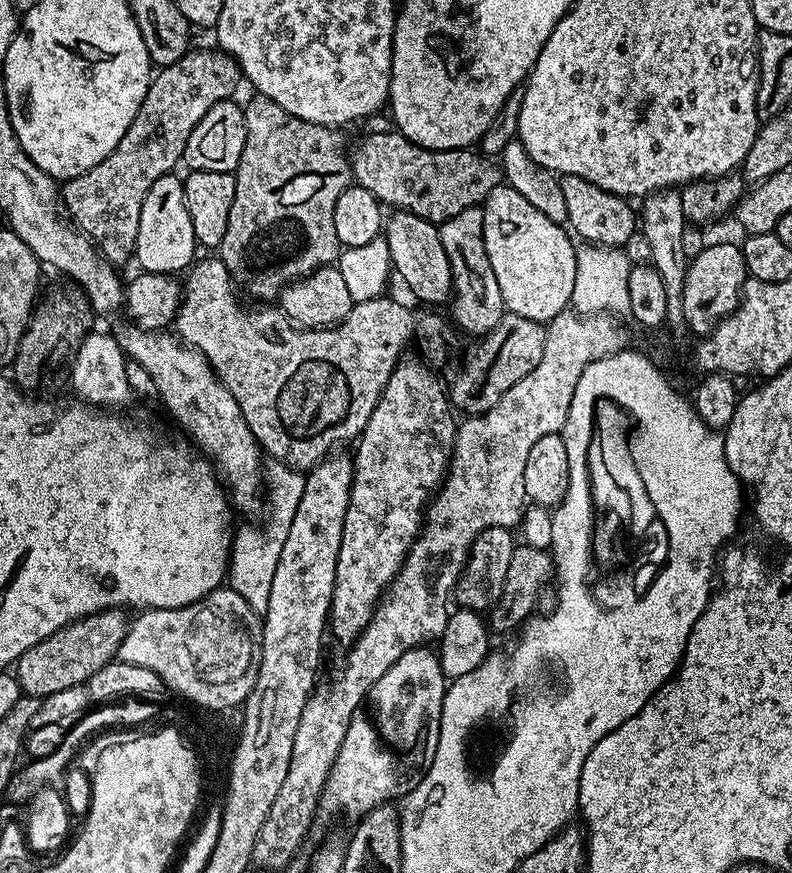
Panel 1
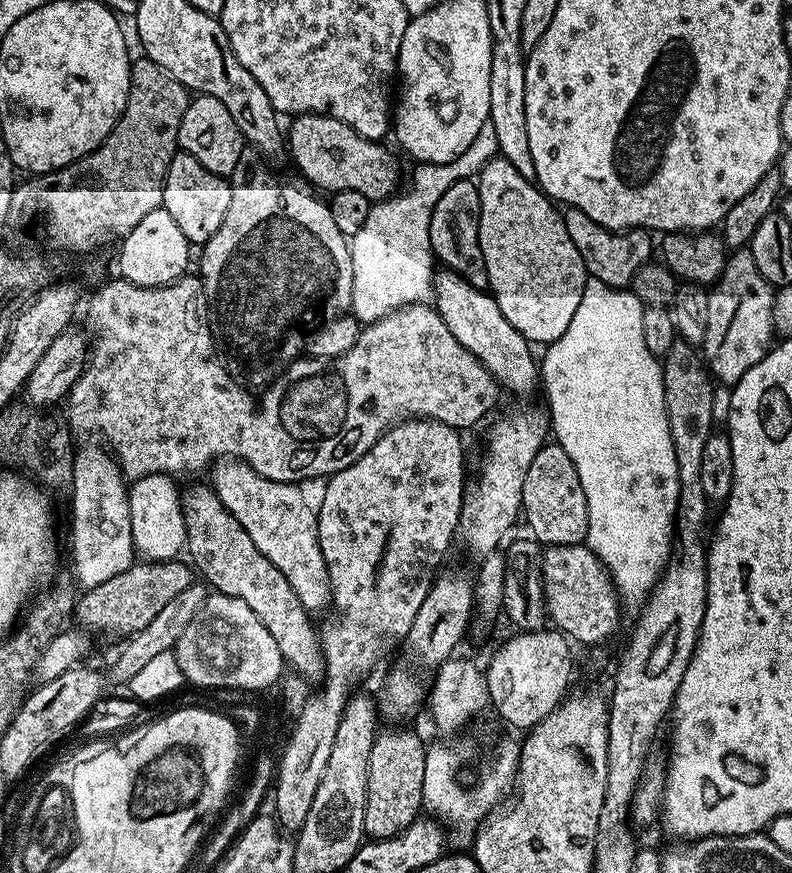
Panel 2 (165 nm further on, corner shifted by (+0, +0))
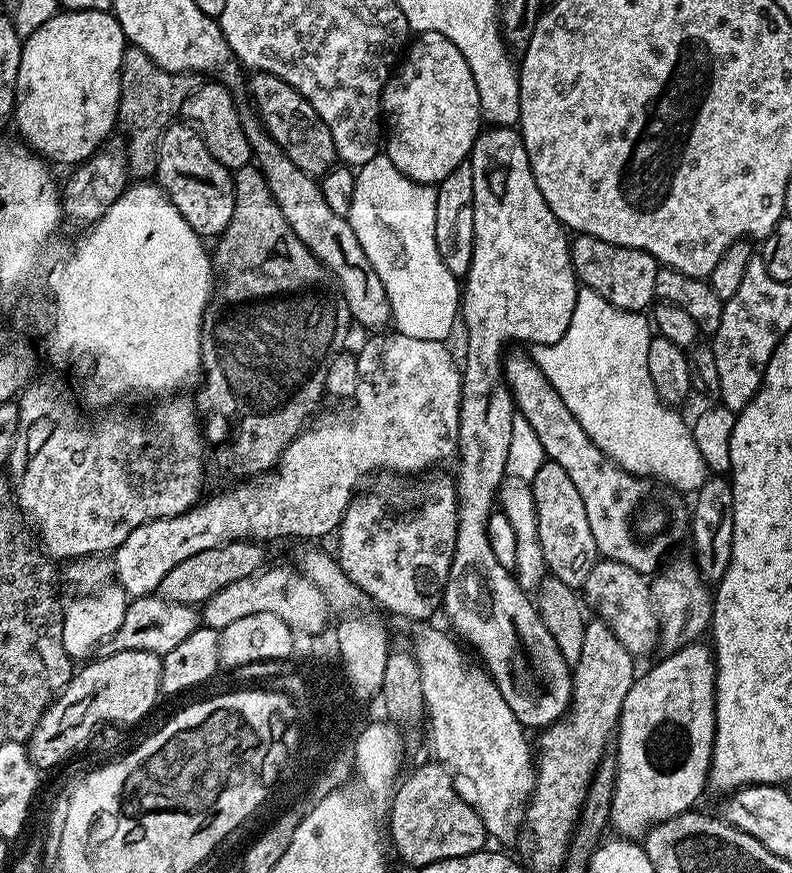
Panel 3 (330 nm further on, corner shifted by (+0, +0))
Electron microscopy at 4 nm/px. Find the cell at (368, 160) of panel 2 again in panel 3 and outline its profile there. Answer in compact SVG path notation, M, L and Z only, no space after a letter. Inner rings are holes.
M269 72L255 73L250 80L250 92L251 88L252 96L256 99L254 108L261 124L272 135L274 143L287 154L290 162L294 162L294 166L317 178L330 171L338 160L334 138L326 122L318 118L314 106L310 106L310 102L306 102L302 94L298 94L286 82L282 82L282 78Z

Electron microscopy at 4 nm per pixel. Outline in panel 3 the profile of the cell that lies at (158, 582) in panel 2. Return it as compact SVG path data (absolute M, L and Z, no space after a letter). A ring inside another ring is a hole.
M235 540L214 550L202 550L202 554L193 554L186 562L178 562L166 578L162 578L158 589L159 595L170 602L203 606L214 594L226 590L230 582L238 582L242 578L250 578L250 574L261 571L265 567L265 545L251 540Z

